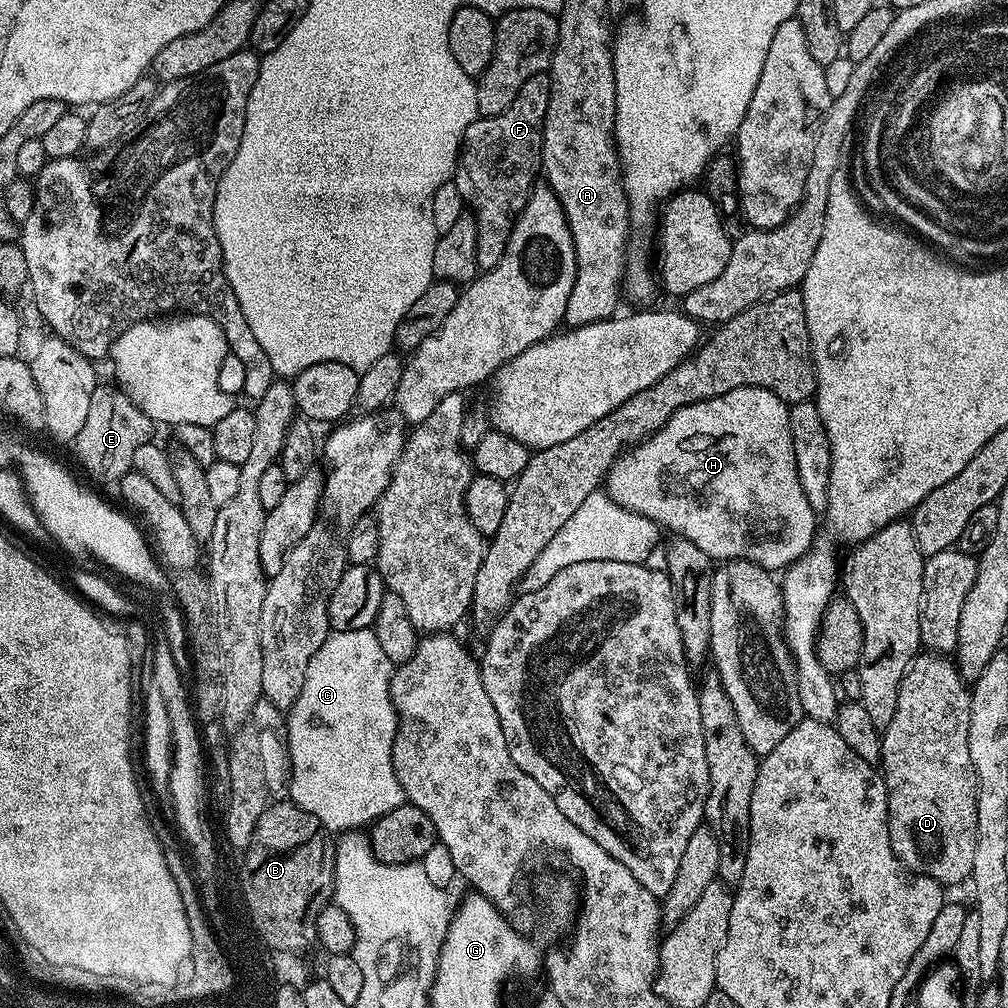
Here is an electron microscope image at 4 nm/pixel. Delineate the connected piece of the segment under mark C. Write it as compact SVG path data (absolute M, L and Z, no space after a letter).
M371 628L332 632L310 658L298 698L286 712L290 783L286 792L292 803L306 810L320 824L335 834L356 830L381 820L390 810L402 806L406 797L394 774L392 747L398 721L390 698L394 665L386 658L382 645Z

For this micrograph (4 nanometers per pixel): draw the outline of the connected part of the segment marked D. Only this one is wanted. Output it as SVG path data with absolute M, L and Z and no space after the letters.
M921 651L902 678L894 718L882 730L879 767L888 791L888 829L894 854L912 872L934 878L941 886L959 886L971 877L976 841L976 775L970 762L972 693L947 655Z

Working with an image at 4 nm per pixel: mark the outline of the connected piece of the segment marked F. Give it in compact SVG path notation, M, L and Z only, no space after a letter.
M548 72L534 74L534 78L526 78L526 86L518 90L518 98L502 110L497 116L480 116L466 130L464 140L460 144L460 158L456 161L454 183L462 194L465 205L476 218L478 226L478 266L487 270L502 262L502 254L506 254L506 242L512 240L512 229L522 214L526 202L530 198L538 173L542 165L542 138L544 137L544 119L550 106L550 86L552 78Z

